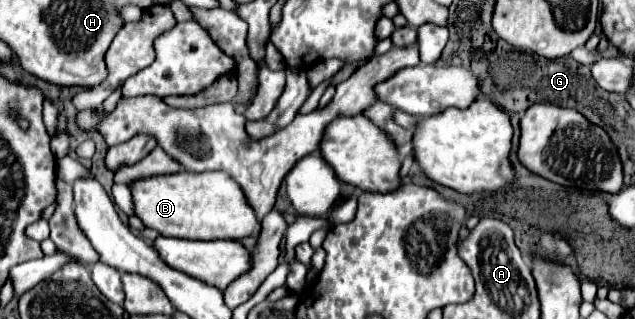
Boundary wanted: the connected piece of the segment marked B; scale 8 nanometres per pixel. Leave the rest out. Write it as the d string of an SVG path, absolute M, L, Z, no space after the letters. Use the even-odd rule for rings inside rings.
M189 172L161 174L135 180L129 184L135 216L145 228L157 230L161 236L187 240L231 240L257 236L261 224L253 208L247 204L243 190L225 172Z

